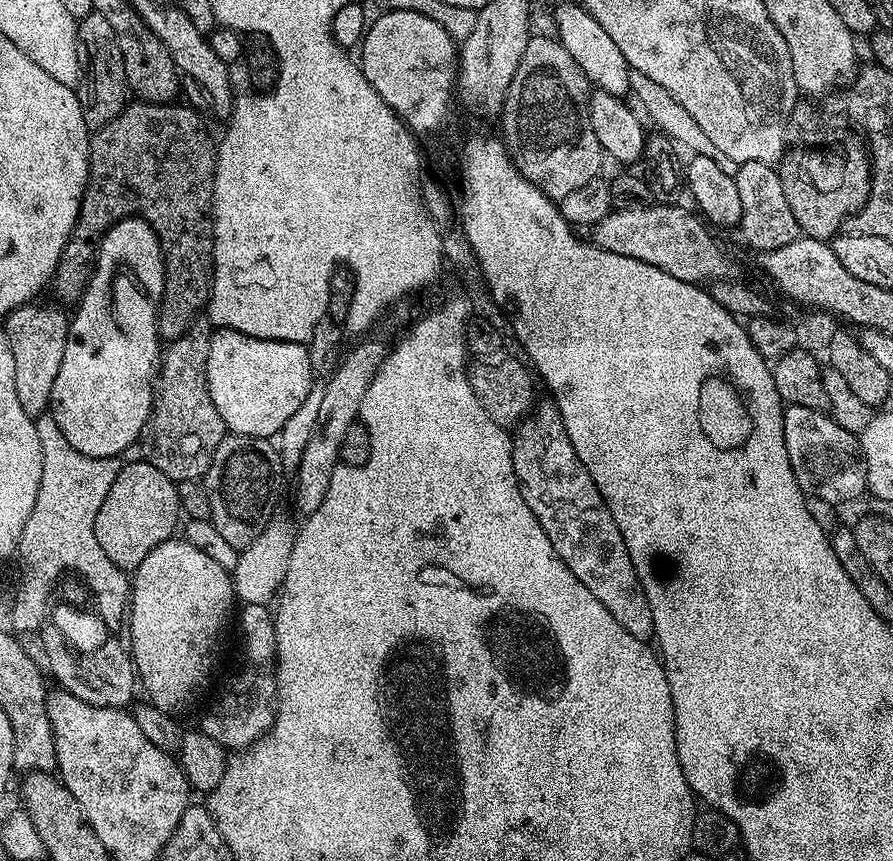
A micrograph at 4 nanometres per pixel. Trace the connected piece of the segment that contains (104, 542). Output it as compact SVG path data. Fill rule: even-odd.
M143 460L125 463L121 467L94 522L98 546L102 547L110 562L124 571L134 572L154 546L175 535L174 530L182 514L176 485L162 470Z

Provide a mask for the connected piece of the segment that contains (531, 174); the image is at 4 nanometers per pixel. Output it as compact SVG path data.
M533 35L526 46L526 54L522 54L522 62L518 62L518 70L514 70L514 78L506 90L504 111L498 117L498 123L504 127L502 139L508 147L514 166L534 186L538 186L552 200L559 202L574 190L586 186L586 182L597 179L601 175L600 163L606 160L600 150L598 137L594 135L594 126L590 126L588 113L588 97L590 85L586 74L570 58L570 54L560 45L559 39L548 36Z

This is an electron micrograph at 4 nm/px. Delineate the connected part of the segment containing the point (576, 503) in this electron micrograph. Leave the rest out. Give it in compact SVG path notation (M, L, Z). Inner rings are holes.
M551 402L537 403L532 411L519 424L515 425L514 435L512 436L512 457L514 458L516 485L520 488L522 498L526 498L526 506L530 506L534 518L538 518L542 530L546 530L546 538L550 538L550 546L554 546L554 550L558 550L558 558L562 558L562 562L566 562L566 566L574 574L574 578L578 578L578 582L582 582L582 586L586 586L586 590L590 590L590 594L594 594L594 598L598 598L598 602L602 602L602 606L606 606L606 610L610 610L610 614L614 614L618 626L623 626L629 634L634 634L634 638L645 642L651 641L654 636L654 618L650 614L650 602L646 598L644 587L640 585L638 574L634 570L634 562L630 562L626 542L610 514L608 503L602 498L602 494L598 494L598 486L594 486L594 478L590 478L586 466L582 466L582 462L578 462L578 454L574 454L574 446L570 446L566 426L562 426L562 414L557 410L555 404Z

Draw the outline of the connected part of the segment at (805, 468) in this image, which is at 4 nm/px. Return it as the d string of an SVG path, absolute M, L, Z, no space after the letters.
M787 405L784 409L784 437L794 478L798 478L798 486L805 494L837 506L865 495L868 468L860 452L857 433L842 430L827 411L816 412L806 406Z

